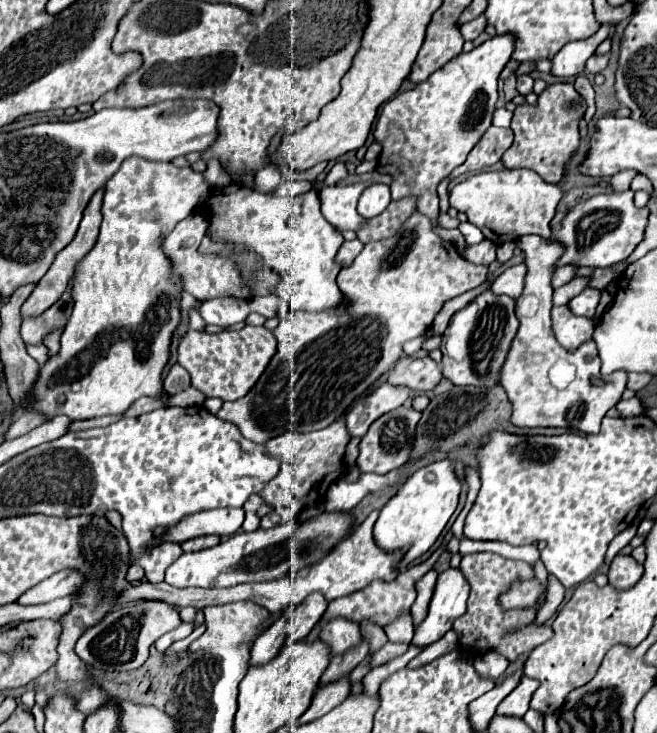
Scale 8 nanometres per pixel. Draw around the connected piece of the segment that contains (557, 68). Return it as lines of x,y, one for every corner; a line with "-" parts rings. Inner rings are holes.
603,24
597,34
593,34
587,40
577,40
577,42
569,42
565,44
557,56
553,58
553,70
551,74
555,76
577,76
583,72
583,66
587,62
589,56
593,56
595,48
607,38
611,24

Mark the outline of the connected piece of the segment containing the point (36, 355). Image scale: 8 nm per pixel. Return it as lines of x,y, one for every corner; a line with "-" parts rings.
43,344
36,346
26,345
26,350
38,362
40,367
48,360
48,349

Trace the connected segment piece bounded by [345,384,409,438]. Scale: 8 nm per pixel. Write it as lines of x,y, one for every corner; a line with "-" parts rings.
381,384
371,394
357,398
345,416
349,436
351,438
365,436
369,426
379,416
399,408
407,398
409,398
409,390
405,390
405,386
389,386
389,384

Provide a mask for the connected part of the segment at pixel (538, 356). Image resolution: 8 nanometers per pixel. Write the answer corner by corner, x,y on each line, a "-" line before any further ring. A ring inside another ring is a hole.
525,236
525,238
519,240
519,246
525,252
525,264
527,264
529,272
527,272
527,278
525,278
525,290
517,298
517,318
519,318
521,326
519,326
515,338
513,338
513,346
509,348
509,354
505,358
505,366
501,368
501,386
507,390
509,400
513,402
511,422
515,426
529,426
529,428
535,428
535,426
557,426
557,428
573,428
573,430
579,430
583,434
597,434
605,412
609,408
613,408
621,400
621,394
623,394
625,384
627,384
627,372
617,370
617,374
601,378
601,382
603,382
601,386
595,386
591,382
591,378
599,376
599,368
601,368
601,358
597,354
595,342
593,340
583,342
573,352
567,352
563,346
557,346
557,340
551,334
551,322
545,316
549,316
551,306
553,306
551,304
551,296
553,296
551,276
553,276
553,270
555,270
555,262
563,254
565,246
561,246
561,242
553,242
553,240
541,238
541,236
-
557,360
567,360
567,362
571,362
571,364
577,366
577,376
575,376
575,380
565,390
555,388
549,382
549,376
547,376
549,368
555,366

